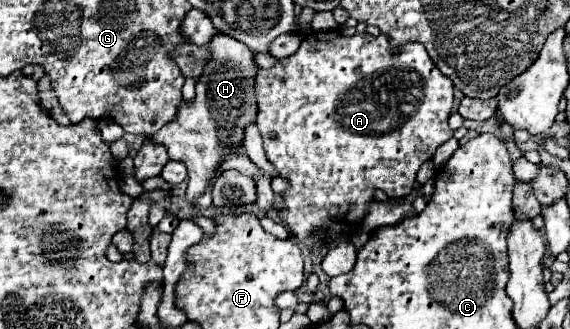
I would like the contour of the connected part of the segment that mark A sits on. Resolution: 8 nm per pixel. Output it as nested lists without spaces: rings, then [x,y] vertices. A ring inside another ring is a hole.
[[[310,32],[308,36],[304,36],[298,52],[294,52],[288,58],[278,60],[272,68],[260,68],[256,74],[256,102],[258,102],[258,130],[262,134],[264,140],[264,150],[266,150],[266,158],[274,164],[276,172],[280,178],[288,180],[288,188],[282,194],[284,202],[278,208],[282,222],[288,226],[290,236],[296,236],[306,248],[312,248],[314,242],[320,244],[320,258],[324,260],[324,256],[328,254],[328,250],[336,244],[336,236],[342,232],[354,232],[362,218],[368,214],[368,206],[374,202],[374,192],[382,190],[388,198],[404,198],[412,192],[414,184],[416,184],[416,172],[418,168],[426,162],[432,160],[436,148],[440,144],[444,144],[446,140],[452,138],[452,128],[448,126],[448,118],[450,118],[450,110],[452,110],[452,90],[454,84],[450,78],[446,78],[430,60],[428,52],[424,50],[422,44],[418,42],[410,42],[406,44],[400,54],[392,54],[390,52],[390,42],[384,34],[380,36],[370,36],[368,32],[356,32],[354,36],[344,36],[338,32]],[[332,220],[346,220],[346,224],[350,228],[328,228]]]

